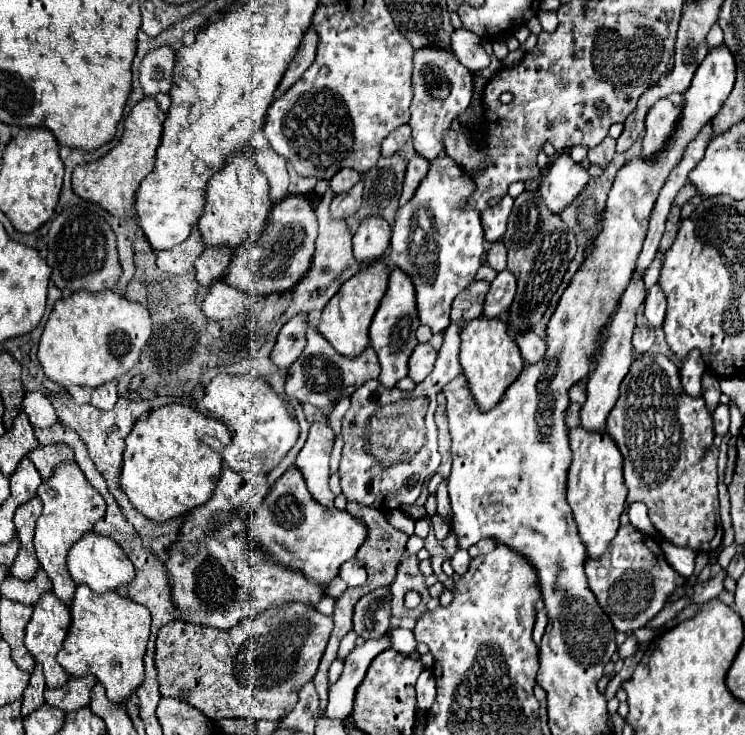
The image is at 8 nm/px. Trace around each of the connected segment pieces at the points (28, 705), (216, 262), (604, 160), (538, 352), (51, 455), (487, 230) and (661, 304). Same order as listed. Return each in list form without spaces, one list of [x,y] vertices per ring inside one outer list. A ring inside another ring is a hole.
[[[36,664],[32,676],[30,676],[30,684],[24,692],[22,698],[22,716],[32,714],[34,710],[38,710],[40,706],[44,706],[44,674],[42,674],[42,666]]]
[[[206,248],[202,256],[196,260],[194,270],[196,270],[196,280],[202,286],[212,286],[212,282],[220,280],[230,264],[232,252],[228,248]]]
[[[604,138],[596,148],[588,150],[588,160],[590,164],[598,164],[600,168],[606,168],[614,156],[614,138]]]
[[[530,330],[524,332],[524,334],[516,334],[516,344],[518,344],[520,352],[522,352],[522,358],[526,362],[530,362],[530,364],[540,362],[544,352],[546,352],[546,342],[540,336],[536,336],[534,332],[530,332]]]
[[[52,444],[52,446],[40,446],[38,450],[32,450],[28,454],[28,458],[32,460],[32,464],[40,472],[40,476],[44,480],[48,480],[52,476],[54,468],[62,462],[72,462],[74,454],[66,444]]]
[[[504,196],[496,206],[488,208],[488,210],[482,210],[480,218],[482,218],[486,242],[496,242],[496,240],[500,240],[504,236],[512,204],[514,204],[514,200],[510,196]]]
[[[654,284],[648,290],[646,302],[644,302],[644,316],[646,316],[650,326],[662,326],[664,324],[666,298],[664,298],[664,292],[660,290],[660,284]]]

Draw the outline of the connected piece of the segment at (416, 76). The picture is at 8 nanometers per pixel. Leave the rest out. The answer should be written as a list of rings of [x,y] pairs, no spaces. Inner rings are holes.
[[[424,46],[424,50],[414,52],[414,72],[412,72],[412,90],[414,98],[410,104],[410,128],[414,148],[426,160],[434,160],[442,150],[442,134],[452,126],[452,122],[468,108],[474,78],[472,72],[462,66],[456,56],[448,50],[440,50],[438,46]]]

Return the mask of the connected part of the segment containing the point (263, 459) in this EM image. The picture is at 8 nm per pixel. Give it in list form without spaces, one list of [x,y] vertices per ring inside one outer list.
[[[218,374],[204,388],[204,396],[196,408],[200,408],[204,416],[218,418],[228,426],[232,442],[222,450],[222,458],[224,464],[236,472],[258,470],[260,474],[268,474],[296,444],[300,432],[296,418],[288,412],[286,400],[280,398],[262,376]]]

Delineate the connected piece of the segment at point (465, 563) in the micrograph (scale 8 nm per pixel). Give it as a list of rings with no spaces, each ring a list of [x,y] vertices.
[[[458,550],[458,552],[452,556],[450,562],[452,562],[452,566],[454,566],[454,572],[462,576],[462,574],[466,574],[466,570],[468,570],[468,566],[470,566],[470,560],[472,560],[472,558],[470,558],[470,554],[468,554],[466,550]]]

